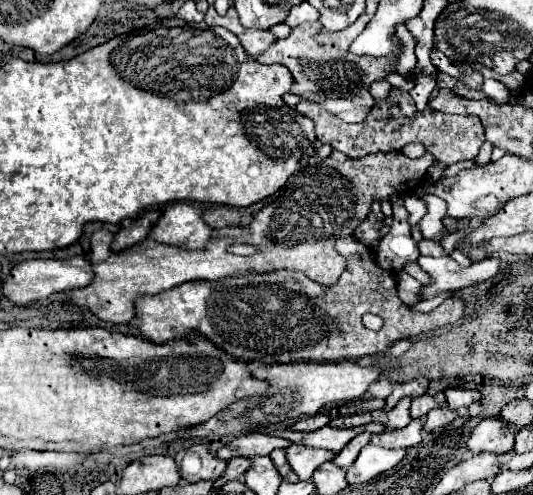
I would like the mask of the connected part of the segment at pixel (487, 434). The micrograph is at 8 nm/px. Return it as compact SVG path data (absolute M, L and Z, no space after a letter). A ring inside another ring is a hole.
M485 418L479 422L479 426L473 430L467 446L473 454L479 452L507 452L513 450L515 444L515 426L507 424L505 420L497 418Z

